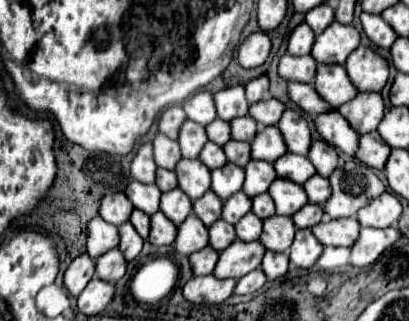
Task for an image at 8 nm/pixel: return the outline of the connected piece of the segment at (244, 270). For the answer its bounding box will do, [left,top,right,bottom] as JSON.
[214,240,266,280]

